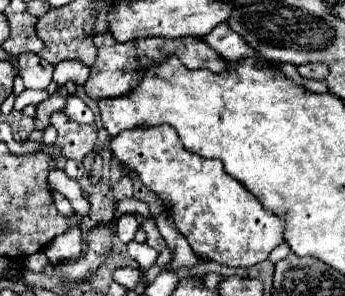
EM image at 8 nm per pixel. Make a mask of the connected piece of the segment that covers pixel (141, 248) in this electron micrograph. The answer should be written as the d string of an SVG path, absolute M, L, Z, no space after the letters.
M129 242L129 244L127 244L127 252L129 252L131 258L135 258L135 260L139 262L139 268L141 268L143 272L147 272L147 268L149 268L151 264L155 264L155 260L157 260L157 252L155 252L149 244Z

